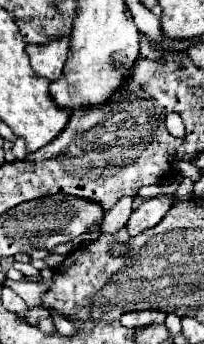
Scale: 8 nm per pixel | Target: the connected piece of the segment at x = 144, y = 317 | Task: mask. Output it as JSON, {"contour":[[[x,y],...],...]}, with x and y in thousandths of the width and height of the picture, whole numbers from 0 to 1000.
{"contour":[[[662,901],[662,907],[613,907],[593,919],[593,942],[613,953],[701,953],[740,942],[799,942],[809,919],[819,913],[799,901]]]}

